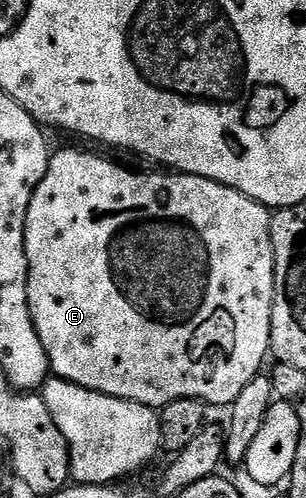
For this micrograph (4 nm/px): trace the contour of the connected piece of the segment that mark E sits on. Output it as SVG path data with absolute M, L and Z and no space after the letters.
M61 150L52 155L49 160L49 167L39 180L39 188L31 196L31 204L27 208L27 224L25 225L25 251L27 252L27 264L29 265L29 283L27 284L27 300L29 301L29 311L31 320L35 324L35 332L39 332L39 340L43 340L43 348L49 357L49 369L56 377L67 380L76 386L82 386L88 390L94 390L107 396L115 396L123 400L131 400L135 404L160 408L171 404L180 398L197 398L200 402L213 406L232 407L234 400L251 384L251 380L256 374L262 373L265 357L270 357L271 351L269 341L271 340L271 312L273 311L273 289L275 288L275 256L273 255L273 245L271 244L271 217L270 207L259 204L254 198L243 196L230 186L219 184L215 180L207 180L203 176L194 174L183 174L180 172L161 172L165 174L136 174L133 170L128 170L125 166L116 166L113 162L108 162L105 158L100 158L97 154L88 154L85 150Z

